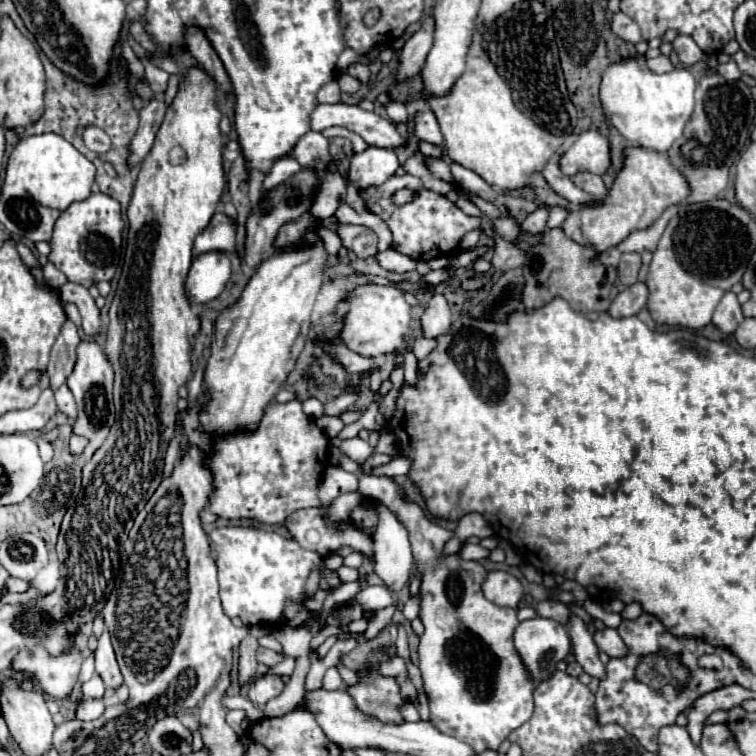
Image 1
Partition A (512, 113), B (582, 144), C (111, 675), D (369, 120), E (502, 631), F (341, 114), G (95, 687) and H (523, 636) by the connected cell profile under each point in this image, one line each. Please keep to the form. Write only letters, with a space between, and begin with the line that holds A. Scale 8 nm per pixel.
A
B
C
D F
E
G
H

